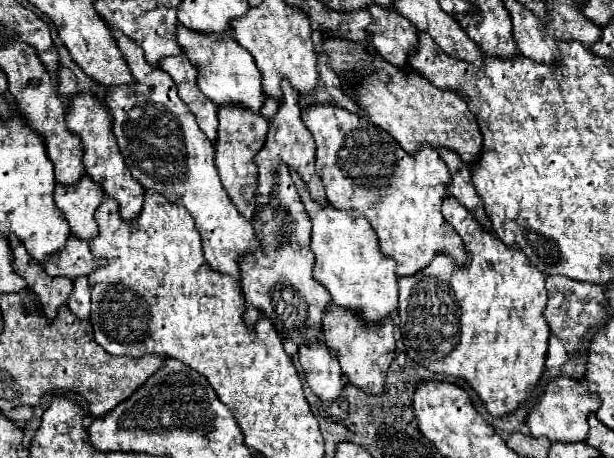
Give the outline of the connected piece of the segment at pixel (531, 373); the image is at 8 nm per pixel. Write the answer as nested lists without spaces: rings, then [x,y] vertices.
[[[448,195],[446,201],[442,201],[442,215],[454,229],[458,229],[468,257],[464,265],[454,265],[452,257],[438,253],[438,257],[434,257],[434,261],[428,265],[428,269],[422,269],[422,273],[398,279],[402,341],[408,357],[414,363],[434,373],[462,377],[486,403],[490,415],[504,417],[534,395],[540,375],[544,373],[550,335],[550,327],[544,319],[544,307],[548,301],[544,275],[530,265],[530,259],[522,253],[522,249],[518,249],[518,245],[506,245],[494,237],[494,233],[486,233],[482,225],[474,221],[474,215],[458,205],[456,197]]]

